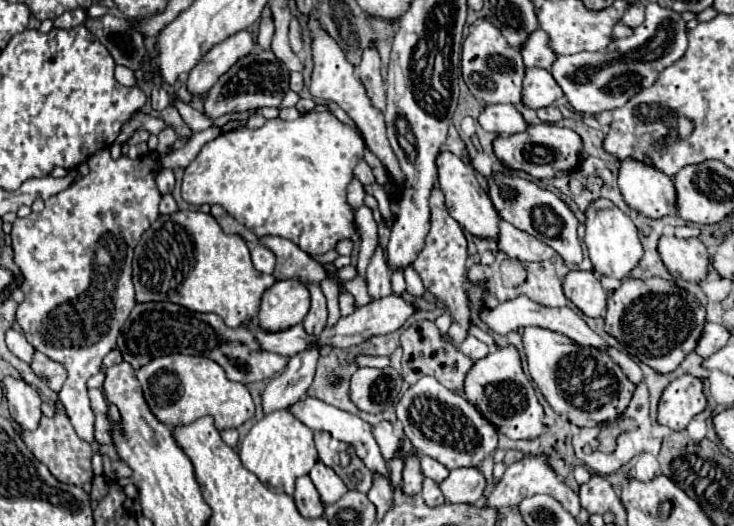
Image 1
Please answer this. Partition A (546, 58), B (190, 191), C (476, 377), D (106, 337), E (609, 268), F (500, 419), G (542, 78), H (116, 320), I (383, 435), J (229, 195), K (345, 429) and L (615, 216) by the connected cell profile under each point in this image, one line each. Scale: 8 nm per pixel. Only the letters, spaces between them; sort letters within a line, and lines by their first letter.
A
B J
C F
D H
E L
G
I
K

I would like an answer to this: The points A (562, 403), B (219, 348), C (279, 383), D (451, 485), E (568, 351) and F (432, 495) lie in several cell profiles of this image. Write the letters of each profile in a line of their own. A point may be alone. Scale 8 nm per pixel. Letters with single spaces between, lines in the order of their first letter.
A E
B
C
D
F

